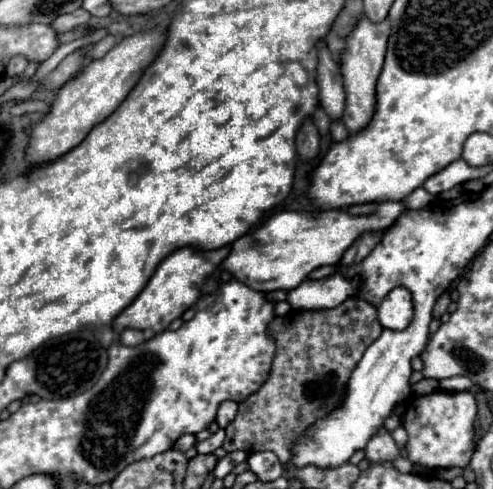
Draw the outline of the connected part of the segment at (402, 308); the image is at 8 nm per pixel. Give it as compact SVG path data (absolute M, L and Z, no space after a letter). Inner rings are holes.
M395 287L387 293L387 297L377 307L379 323L385 329L403 331L413 319L413 301L411 293L405 287Z

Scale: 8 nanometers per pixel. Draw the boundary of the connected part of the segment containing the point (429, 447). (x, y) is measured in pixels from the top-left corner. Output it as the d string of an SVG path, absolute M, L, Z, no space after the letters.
M433 391L429 395L411 397L403 413L403 427L409 435L407 459L411 463L419 463L433 469L467 467L473 455L475 415L477 415L477 403L473 393L469 391L461 391L461 393Z

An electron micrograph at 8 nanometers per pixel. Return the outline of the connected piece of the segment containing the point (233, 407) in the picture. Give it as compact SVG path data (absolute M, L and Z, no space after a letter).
M223 401L219 405L215 421L219 427L227 427L227 423L231 423L231 419L235 419L235 415L237 415L237 403L235 401Z

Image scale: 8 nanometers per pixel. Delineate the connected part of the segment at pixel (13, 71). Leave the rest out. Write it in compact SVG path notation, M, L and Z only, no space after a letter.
M13 57L9 67L7 67L7 75L9 77L17 77L17 75L21 75L25 71L25 67L27 67L27 59L25 57Z

